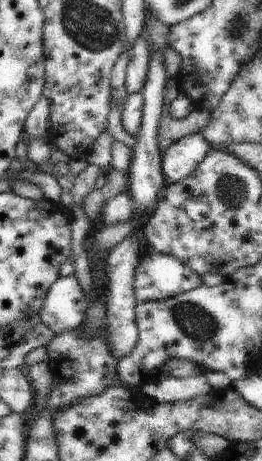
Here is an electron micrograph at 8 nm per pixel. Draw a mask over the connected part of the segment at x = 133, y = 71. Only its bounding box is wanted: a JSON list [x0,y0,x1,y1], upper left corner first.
[126,36,150,96]

